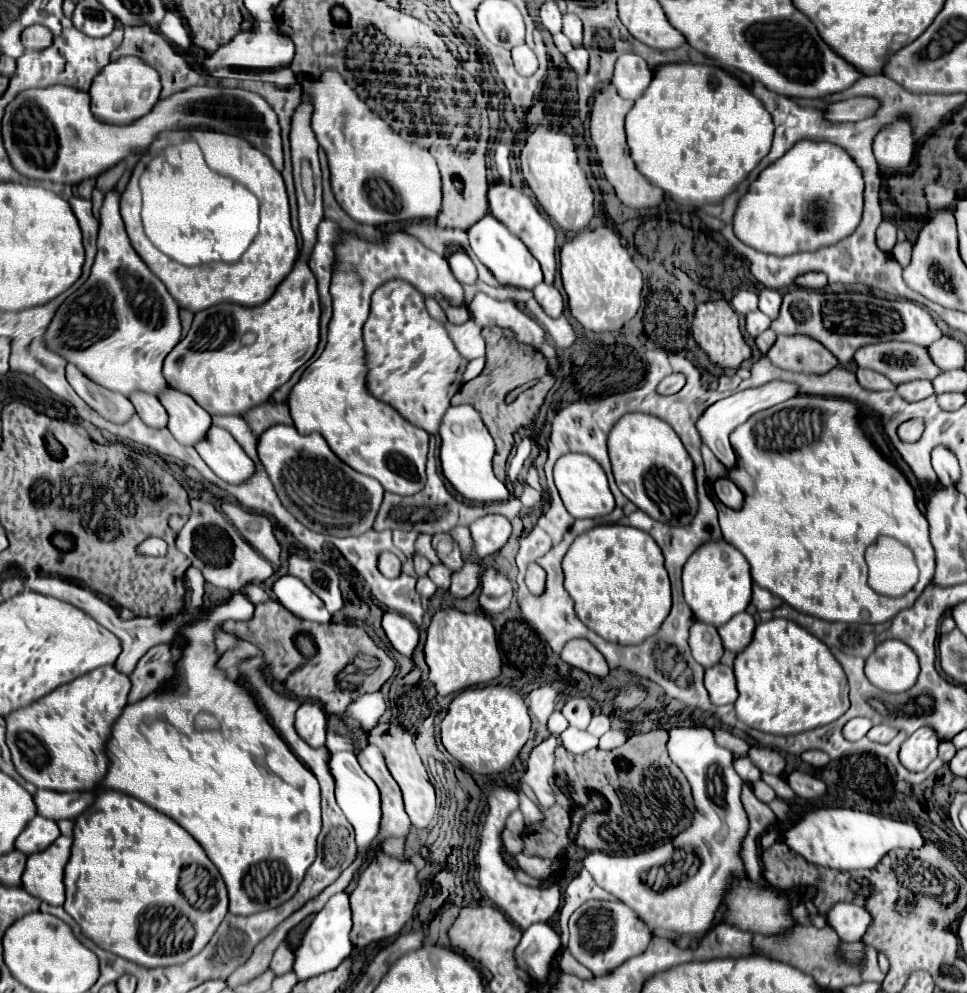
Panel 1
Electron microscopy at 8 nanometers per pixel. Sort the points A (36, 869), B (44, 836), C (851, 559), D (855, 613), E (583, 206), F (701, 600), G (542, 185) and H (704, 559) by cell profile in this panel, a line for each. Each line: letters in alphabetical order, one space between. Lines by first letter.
A
B
C D
E G
F H

